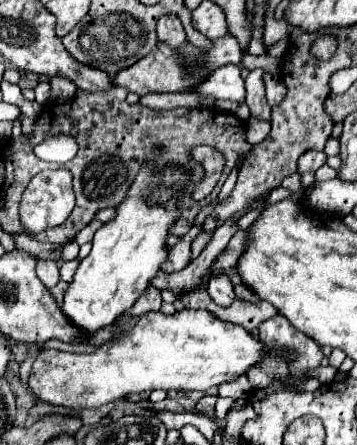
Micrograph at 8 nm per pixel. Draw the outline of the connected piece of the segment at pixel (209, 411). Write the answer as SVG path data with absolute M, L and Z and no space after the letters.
M203 396L203 398L197 402L199 414L207 414L207 416L213 418L213 414L215 414L215 400L217 400L217 396Z

